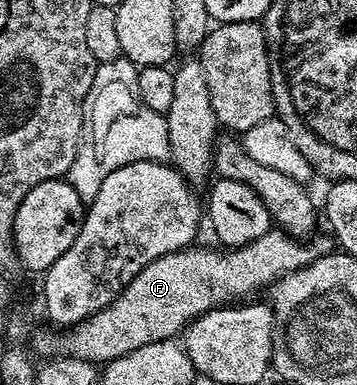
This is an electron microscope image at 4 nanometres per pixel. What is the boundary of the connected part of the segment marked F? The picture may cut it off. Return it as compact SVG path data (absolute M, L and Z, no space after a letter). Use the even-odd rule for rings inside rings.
M271 230L242 248L219 250L217 247L191 246L164 254L144 266L144 270L140 270L140 274L136 274L136 278L132 278L132 282L128 282L125 290L111 304L104 306L104 310L63 331L66 332L63 336L35 331L33 355L41 358L71 356L95 366L105 366L132 350L140 350L140 346L175 339L205 312L233 305L249 297L246 296L249 292L269 289L284 274L308 266L317 256L327 256L332 251L331 237L318 235L311 235L307 242L281 230Z

